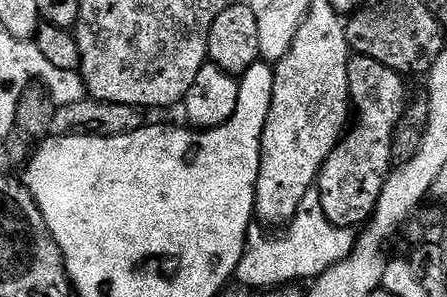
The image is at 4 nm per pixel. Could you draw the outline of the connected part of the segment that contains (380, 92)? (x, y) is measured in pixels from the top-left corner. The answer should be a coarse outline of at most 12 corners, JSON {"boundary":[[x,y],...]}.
{"boundary":[[348,62],[354,123],[319,170],[326,218],[359,229],[394,167],[405,77]]}

